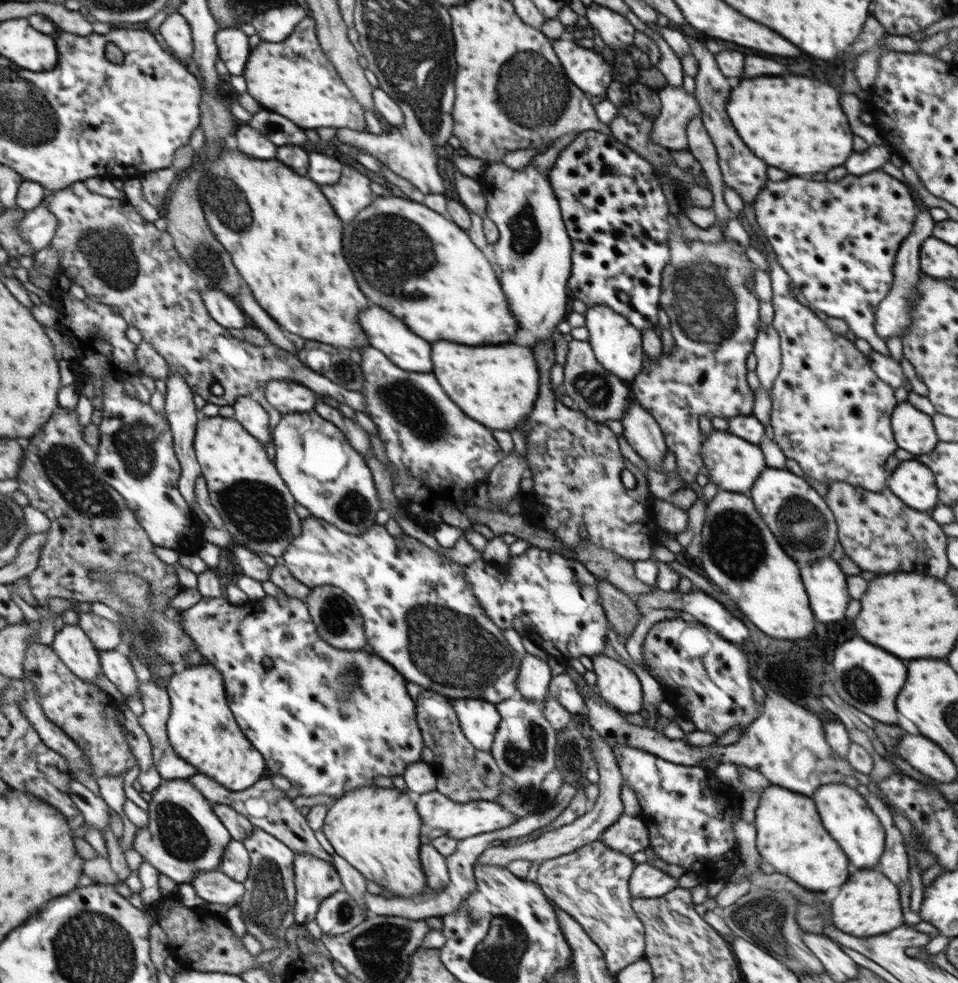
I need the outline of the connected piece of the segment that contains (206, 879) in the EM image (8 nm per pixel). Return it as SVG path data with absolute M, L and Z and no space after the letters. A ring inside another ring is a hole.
M200 870L190 883L207 904L234 907L245 893L243 883L232 880L226 873L216 870Z

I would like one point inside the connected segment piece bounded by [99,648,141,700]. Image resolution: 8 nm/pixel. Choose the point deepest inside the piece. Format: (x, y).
(115, 664)

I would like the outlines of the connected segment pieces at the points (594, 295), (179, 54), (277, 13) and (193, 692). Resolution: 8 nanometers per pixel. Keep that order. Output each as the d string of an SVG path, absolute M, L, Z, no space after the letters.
M586 130L579 132L578 137L559 152L556 162L549 172L549 181L558 197L562 218L573 246L571 273L567 282L569 295L573 299L581 300L587 307L607 305L612 308L612 311L624 316L638 331L657 329L659 325L658 309L662 290L662 271L670 260L668 235L673 221L671 213L668 211L666 196L662 191L661 182L656 176L652 164L634 152L628 145L616 140L614 136L608 136L603 132L596 132L595 130Z
M178 11L171 13L161 23L160 36L166 41L170 53L183 64L193 56L193 36L189 22Z
M285 5L263 12L250 23L262 41L277 43L286 40L296 25L306 18L308 17L304 7Z
M211 664L180 667L164 685L171 711L167 734L174 752L232 792L244 791L268 774L262 754L244 736L228 706L223 676Z

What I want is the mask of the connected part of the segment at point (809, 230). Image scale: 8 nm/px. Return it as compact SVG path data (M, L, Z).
M880 169L862 176L848 173L836 181L788 178L773 182L760 191L754 202L756 220L776 253L776 261L788 273L792 284L804 295L807 305L846 322L857 338L867 340L874 351L889 356L886 341L876 335L875 312L890 292L895 277L894 263L903 240L912 232L920 210L907 184Z

